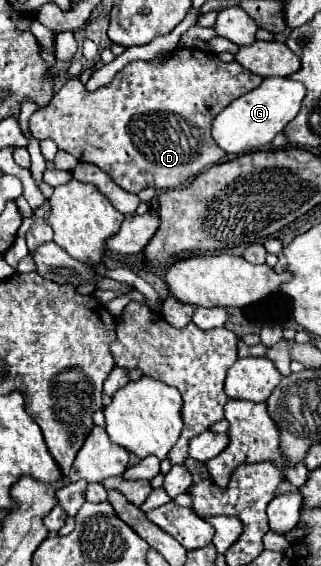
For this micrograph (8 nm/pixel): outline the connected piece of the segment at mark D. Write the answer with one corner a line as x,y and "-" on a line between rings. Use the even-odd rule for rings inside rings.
176,48
160,64
134,60
126,64
110,84
88,92
80,78
70,78
58,90
52,102
34,112
30,118
30,132
36,140
54,140
58,150
72,154
78,162
96,164
126,192
138,194
146,186
158,190
172,190
184,186
190,178
202,174
206,168
218,164
226,152
214,142
210,134
212,120
236,98
260,86
262,76
252,74
234,62
222,62
216,54
198,48

